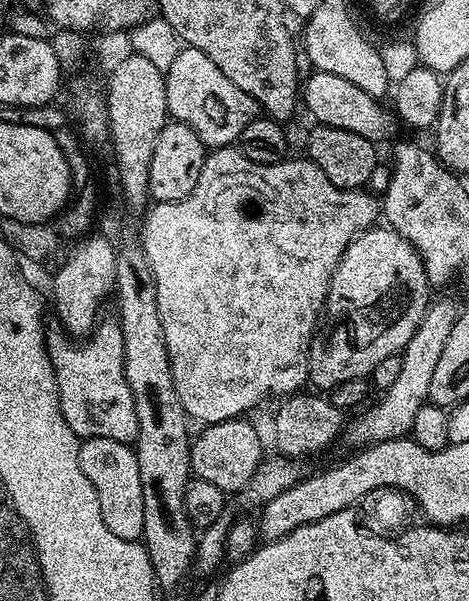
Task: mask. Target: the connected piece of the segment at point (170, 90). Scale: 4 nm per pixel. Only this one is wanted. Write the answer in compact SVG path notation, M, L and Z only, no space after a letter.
M182 47L172 65L165 71L166 111L173 120L184 123L196 131L196 135L207 147L230 147L239 135L259 116L256 99L248 91L240 91L204 51Z

